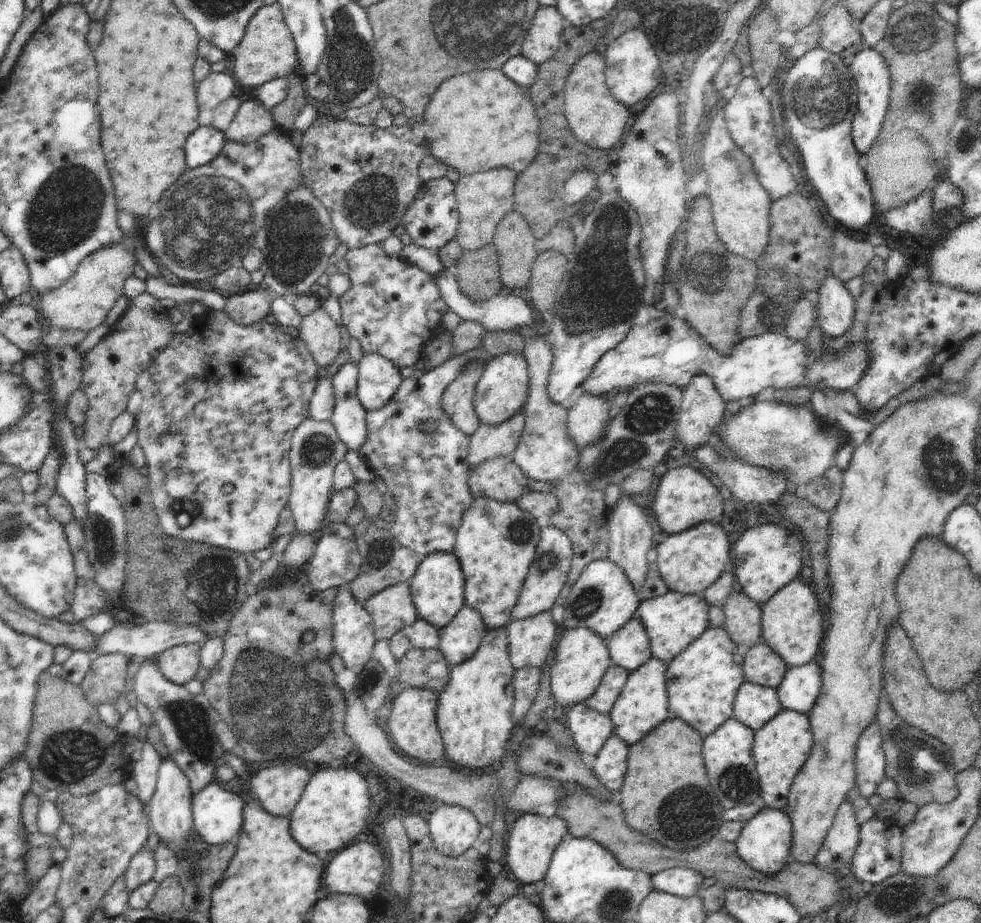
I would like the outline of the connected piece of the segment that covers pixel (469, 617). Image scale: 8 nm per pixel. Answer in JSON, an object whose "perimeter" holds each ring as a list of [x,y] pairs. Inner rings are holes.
{"perimeter":[[[464,606],[454,619],[439,632],[439,650],[450,668],[469,660],[487,634],[481,615]]]}

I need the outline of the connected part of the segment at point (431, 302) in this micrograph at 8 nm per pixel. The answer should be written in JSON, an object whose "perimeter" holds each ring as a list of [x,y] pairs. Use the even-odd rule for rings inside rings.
{"perimeter":[[[380,243],[367,245],[362,249],[350,249],[343,260],[350,266],[348,276],[352,284],[339,297],[339,301],[342,322],[350,337],[360,342],[363,355],[372,352],[382,354],[400,370],[413,366],[423,358],[426,344],[443,329],[444,314],[449,312],[448,304],[443,300],[434,279],[414,264],[387,256]]]}

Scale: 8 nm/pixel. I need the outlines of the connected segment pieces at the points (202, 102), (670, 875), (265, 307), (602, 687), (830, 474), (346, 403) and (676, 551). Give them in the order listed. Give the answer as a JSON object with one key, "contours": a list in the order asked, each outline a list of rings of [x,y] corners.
{"contours":[[[[212,73],[198,88],[198,106],[200,110],[214,110],[216,106],[231,98],[238,83],[233,76],[222,73]]],[[[675,867],[651,876],[653,890],[683,898],[699,896],[704,876],[691,869]]],[[[268,289],[250,290],[231,296],[223,310],[228,312],[234,322],[250,326],[258,320],[265,320],[270,313],[272,302],[273,295]]],[[[617,665],[610,666],[601,679],[600,685],[596,688],[596,692],[583,704],[603,714],[610,713],[614,702],[618,699],[626,684],[629,674],[630,671],[626,671]]],[[[833,466],[821,477],[812,480],[808,485],[802,487],[799,491],[799,495],[807,499],[812,507],[822,512],[831,512],[840,501],[841,489],[843,488],[843,472],[840,468]]],[[[346,362],[337,374],[330,378],[334,386],[335,406],[329,422],[336,428],[340,440],[346,444],[348,450],[357,451],[366,442],[366,410],[362,407],[357,396],[357,382],[359,378],[359,364]]],[[[707,521],[685,532],[669,535],[656,547],[657,566],[669,591],[686,595],[703,594],[729,569],[730,542],[717,521]]]]}

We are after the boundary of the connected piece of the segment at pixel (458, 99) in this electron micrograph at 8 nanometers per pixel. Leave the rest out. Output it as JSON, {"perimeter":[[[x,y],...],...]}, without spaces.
{"perimeter":[[[484,69],[442,82],[426,106],[424,120],[432,129],[427,151],[463,175],[507,167],[520,174],[534,162],[539,143],[537,112],[529,90],[512,82],[502,69]]]}

